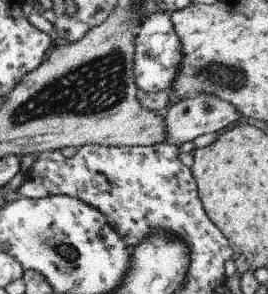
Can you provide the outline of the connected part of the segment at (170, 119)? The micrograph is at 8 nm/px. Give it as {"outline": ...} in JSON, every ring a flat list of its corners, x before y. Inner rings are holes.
{"outline":[[197,94,188,98,181,98,162,114,166,125,167,143,186,148,195,137,204,133,219,132,220,129,225,130,227,125,231,125,233,121,242,117,233,104,211,94]]}

